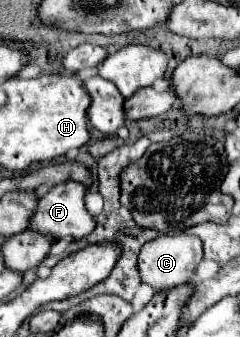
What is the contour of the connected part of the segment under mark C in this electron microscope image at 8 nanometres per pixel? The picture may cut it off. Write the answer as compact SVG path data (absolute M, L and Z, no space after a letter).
M188 233L158 235L156 239L148 241L142 247L138 257L138 269L144 283L152 285L156 291L162 291L190 281L200 261L202 261L202 241L196 235L188 235Z

